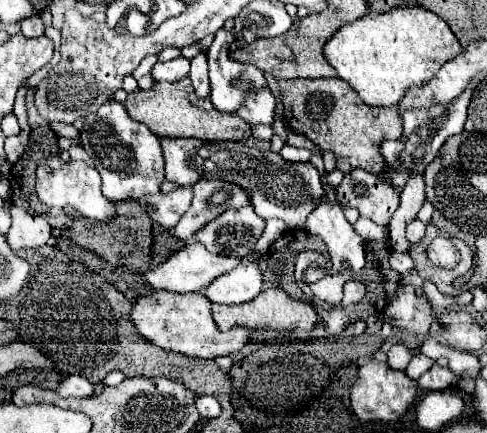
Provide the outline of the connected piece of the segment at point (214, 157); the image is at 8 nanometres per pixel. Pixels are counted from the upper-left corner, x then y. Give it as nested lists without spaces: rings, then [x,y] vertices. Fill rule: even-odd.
[[[160,138],[166,158],[166,178],[182,186],[198,180],[228,180],[248,192],[254,212],[264,218],[278,218],[286,224],[304,224],[316,200],[324,196],[320,172],[310,162],[290,162],[278,152],[250,148],[242,142],[204,142],[198,138]]]

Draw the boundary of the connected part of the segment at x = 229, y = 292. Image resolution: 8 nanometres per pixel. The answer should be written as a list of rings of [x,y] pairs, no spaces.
[[[242,262],[232,272],[216,278],[208,288],[206,296],[216,304],[244,304],[254,300],[262,290],[262,274],[250,262]]]

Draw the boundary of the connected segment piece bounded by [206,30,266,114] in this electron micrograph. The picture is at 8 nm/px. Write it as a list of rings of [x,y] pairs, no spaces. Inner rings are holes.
[[[218,30],[214,36],[214,42],[208,48],[208,70],[210,70],[210,100],[214,104],[216,110],[220,112],[228,112],[234,114],[242,104],[244,104],[244,96],[254,90],[254,88],[266,88],[266,78],[264,72],[256,66],[248,66],[248,64],[240,64],[228,58],[228,50],[230,44],[236,36],[232,32],[226,30]]]

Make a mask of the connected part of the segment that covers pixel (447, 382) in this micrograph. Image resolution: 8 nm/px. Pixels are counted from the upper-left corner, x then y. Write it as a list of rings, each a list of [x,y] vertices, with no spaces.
[[[434,364],[428,372],[424,372],[424,376],[420,376],[418,386],[422,390],[444,390],[456,382],[458,382],[458,378],[456,378],[456,374],[452,374],[452,370],[448,366]]]

